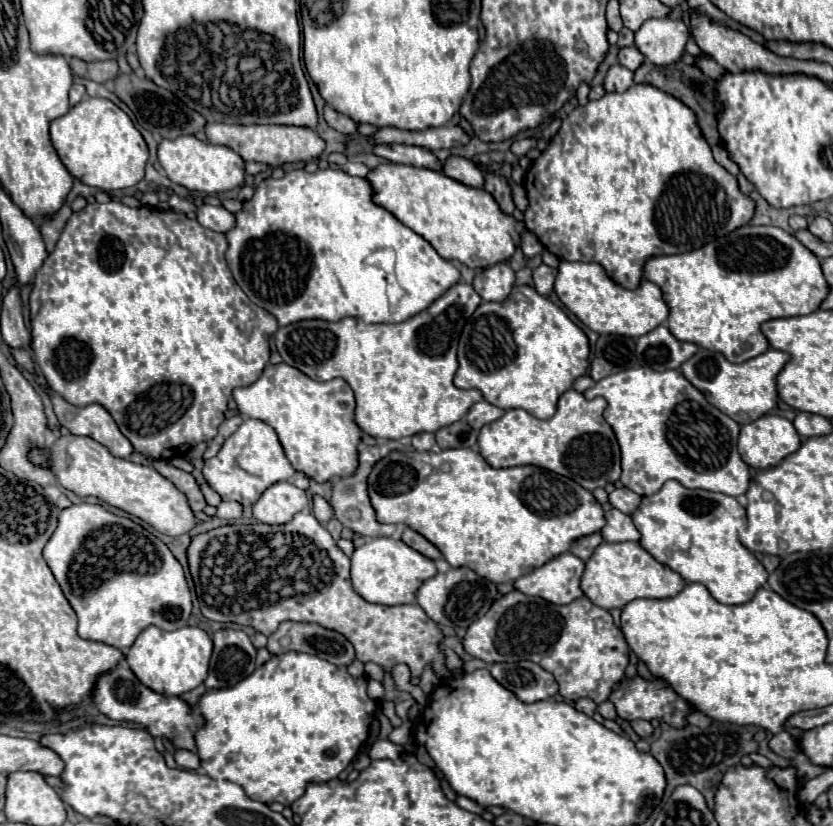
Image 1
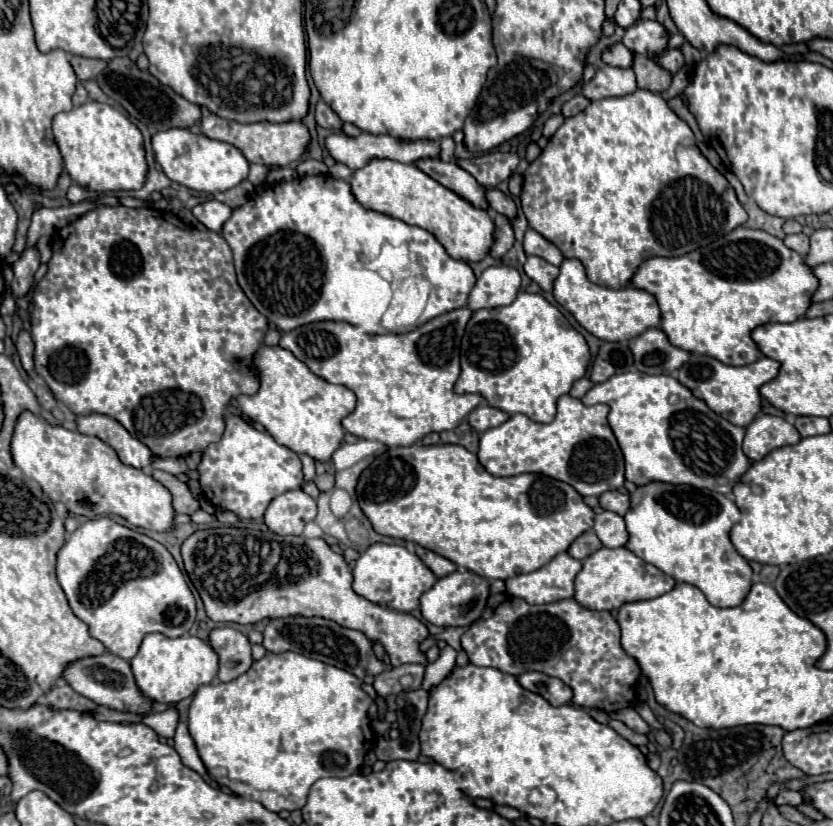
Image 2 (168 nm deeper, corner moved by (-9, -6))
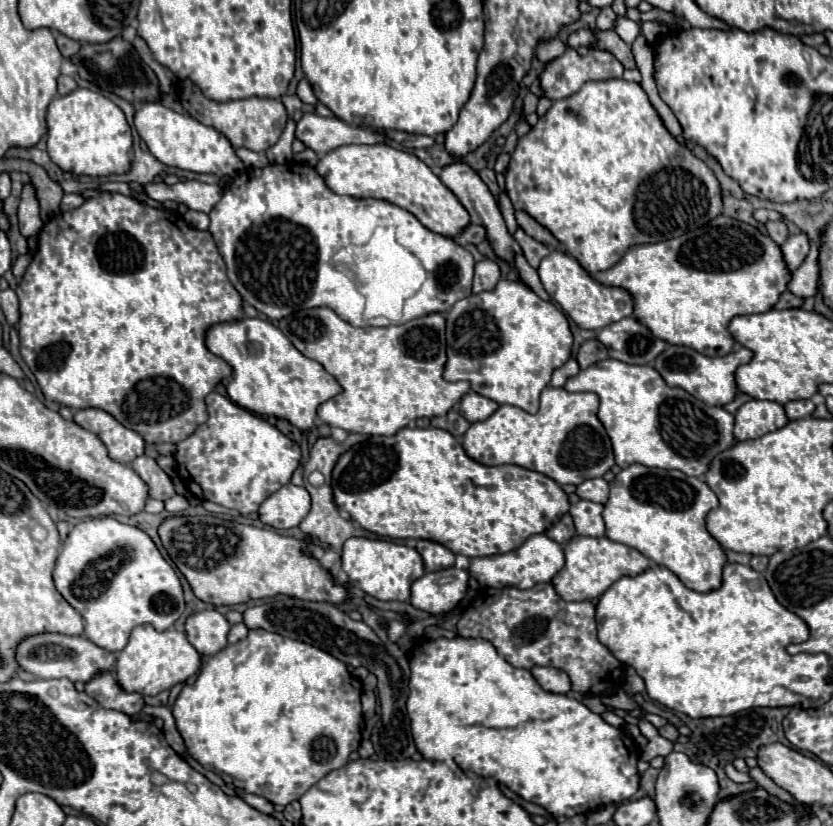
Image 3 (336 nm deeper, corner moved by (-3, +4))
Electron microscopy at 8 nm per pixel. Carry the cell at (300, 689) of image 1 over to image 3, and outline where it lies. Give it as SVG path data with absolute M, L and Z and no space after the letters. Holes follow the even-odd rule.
M262 628L258 630L250 630L248 636L236 644L228 644L226 648L222 648L222 652L218 652L218 656L212 656L206 666L202 668L200 676L192 682L192 684L186 684L182 688L182 692L178 694L176 702L172 704L172 714L176 718L176 728L188 748L188 754L200 762L202 766L208 770L217 774L228 775L228 779L234 784L236 788L244 790L244 792L250 792L250 794L258 794L258 796L264 796L268 798L272 804L290 804L294 800L300 800L300 796L310 788L314 786L322 776L326 776L328 772L332 770L338 770L342 768L346 762L348 762L348 756L350 752L358 750L360 746L360 724L363 724L363 712L362 706L360 706L360 696L363 693L363 686L360 684L358 678L354 678L346 664L342 664L338 658L330 656L328 652L320 650L320 648L314 648L306 642L300 642L300 640L290 640L286 636L278 636L274 632L266 632Z

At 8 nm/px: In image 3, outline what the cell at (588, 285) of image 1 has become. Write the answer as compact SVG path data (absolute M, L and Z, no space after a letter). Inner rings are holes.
M552 250L538 266L540 282L544 290L552 296L554 302L580 326L588 330L600 330L612 322L618 322L626 316L632 316L632 298L622 288L608 288L590 278L590 274L564 250Z

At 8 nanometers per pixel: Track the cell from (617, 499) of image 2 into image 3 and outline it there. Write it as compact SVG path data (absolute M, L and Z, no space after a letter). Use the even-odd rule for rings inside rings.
M590 478L584 480L582 484L576 486L576 494L582 500L590 500L590 502L600 502L604 504L608 500L608 482L604 478Z

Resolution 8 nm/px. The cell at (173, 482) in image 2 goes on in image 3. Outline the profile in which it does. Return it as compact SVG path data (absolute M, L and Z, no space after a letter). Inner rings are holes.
M138 456L130 466L148 484L148 496L150 498L166 500L166 498L170 498L170 496L176 494L174 492L174 486L172 486L172 480L156 464L154 458L150 458L150 456Z

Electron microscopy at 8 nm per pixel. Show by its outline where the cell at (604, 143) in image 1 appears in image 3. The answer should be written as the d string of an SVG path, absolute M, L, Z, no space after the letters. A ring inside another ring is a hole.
M618 78L618 80L602 80L602 82L586 82L574 96L556 100L548 108L548 112L544 116L540 116L536 126L532 126L532 130L528 134L518 138L518 144L516 144L516 148L514 148L512 156L510 156L510 164L508 164L508 170L506 170L506 194L512 200L516 210L524 210L538 224L548 228L556 236L556 240L564 246L564 250L574 260L578 260L578 264L584 270L588 270L590 274L612 268L624 256L624 252L634 244L662 242L662 240L682 236L682 234L686 234L686 232L690 232L694 228L700 228L702 224L708 224L714 216L718 216L722 212L720 184L718 184L716 176L712 174L712 170L700 158L696 158L686 146L678 144L668 134L668 130L664 128L658 112L648 102L648 96L642 90L642 86L636 84L636 82L626 82L622 78Z

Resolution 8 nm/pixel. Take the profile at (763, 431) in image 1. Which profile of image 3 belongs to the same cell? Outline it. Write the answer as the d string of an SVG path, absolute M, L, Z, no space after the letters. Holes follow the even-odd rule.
M748 400L738 408L734 418L736 418L734 424L736 440L750 440L764 436L766 432L782 428L788 422L782 404L768 400Z

